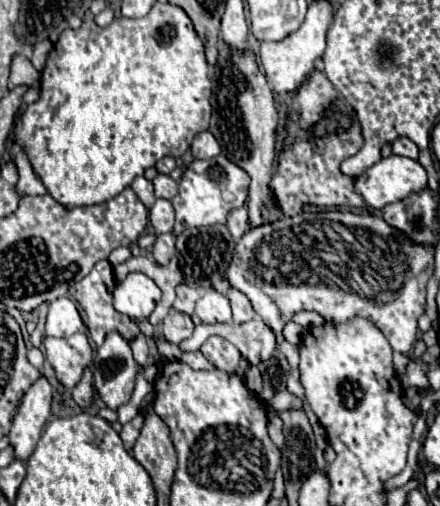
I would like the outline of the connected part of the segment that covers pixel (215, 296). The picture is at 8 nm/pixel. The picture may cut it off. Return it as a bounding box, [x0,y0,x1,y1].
[196,290,232,324]

